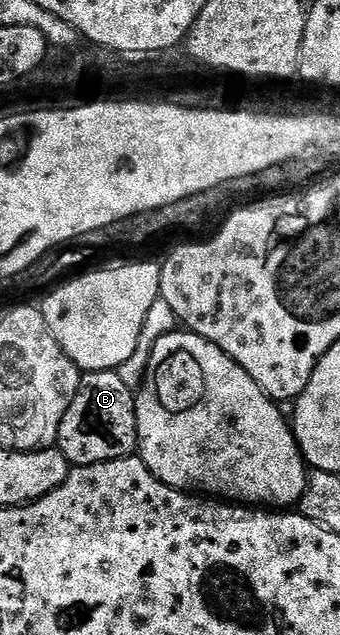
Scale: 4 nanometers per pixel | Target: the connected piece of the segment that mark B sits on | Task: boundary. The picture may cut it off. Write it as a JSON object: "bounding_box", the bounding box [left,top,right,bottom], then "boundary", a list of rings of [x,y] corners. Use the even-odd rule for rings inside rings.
{"bounding_box":[56,371,138,466],"boundary":[[[117,371],[86,373],[76,399],[60,423],[56,448],[69,459],[71,466],[95,465],[138,453],[136,393],[125,385]]]}

